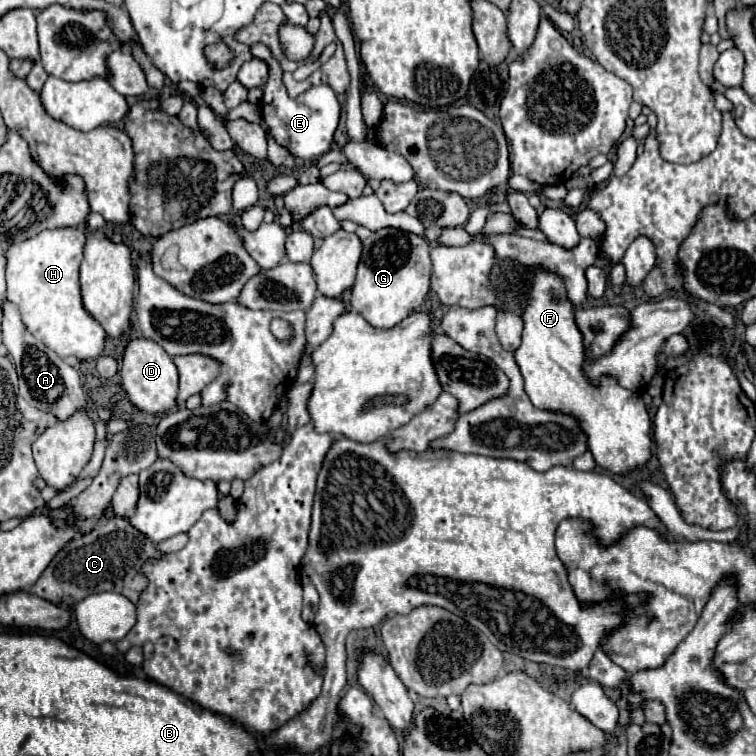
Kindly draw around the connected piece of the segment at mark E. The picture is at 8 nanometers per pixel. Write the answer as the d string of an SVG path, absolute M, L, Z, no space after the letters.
M251 44L251 52L257 58L265 60L269 66L269 80L263 88L263 120L269 126L269 132L273 134L273 138L297 158L313 160L313 158L323 156L329 150L335 128L339 124L341 108L339 108L335 92L329 86L321 84L321 86L309 88L305 94L291 100L287 96L287 88L283 84L281 64L273 58L271 50L265 44Z

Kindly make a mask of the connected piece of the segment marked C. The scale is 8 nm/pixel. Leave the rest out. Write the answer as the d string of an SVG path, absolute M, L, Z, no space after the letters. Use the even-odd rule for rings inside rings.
M105 518L91 530L91 534L79 536L71 540L63 550L57 552L55 560L45 568L39 576L31 594L49 600L53 604L67 604L75 606L83 598L95 592L119 592L127 596L133 604L139 600L143 590L147 588L149 580L141 572L143 564L149 558L163 558L165 554L157 550L155 542L151 542L145 534L141 534L129 520L125 518ZM69 544L71 544L71 558L69 558Z

